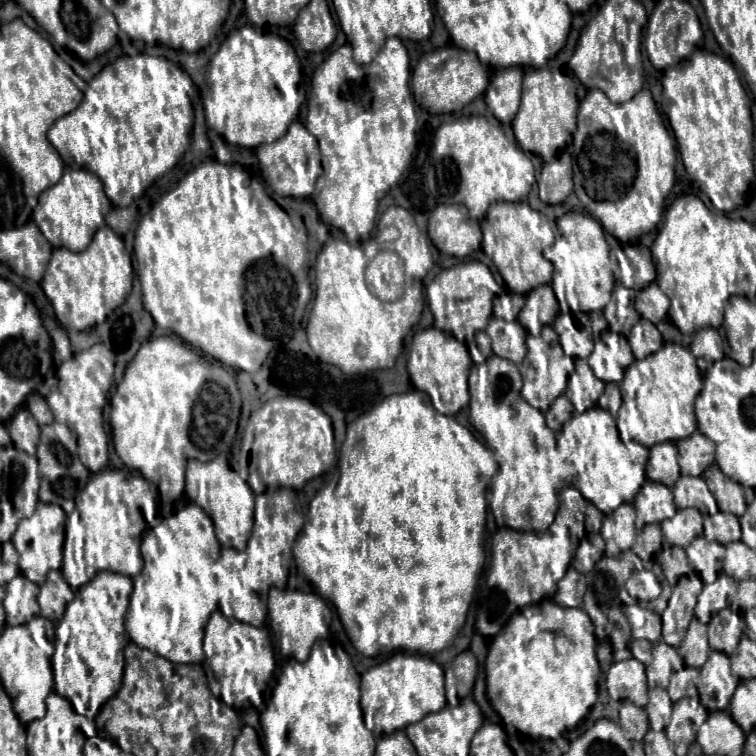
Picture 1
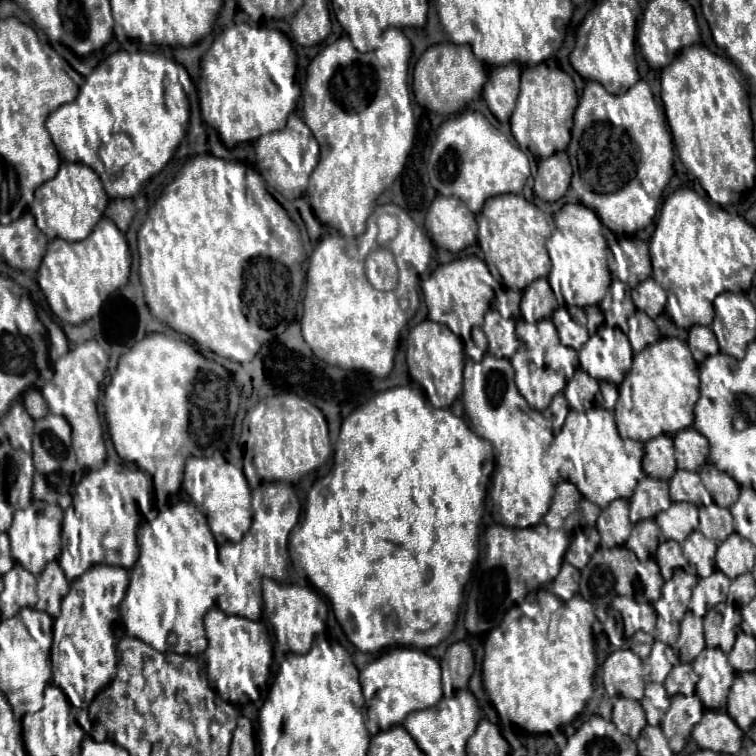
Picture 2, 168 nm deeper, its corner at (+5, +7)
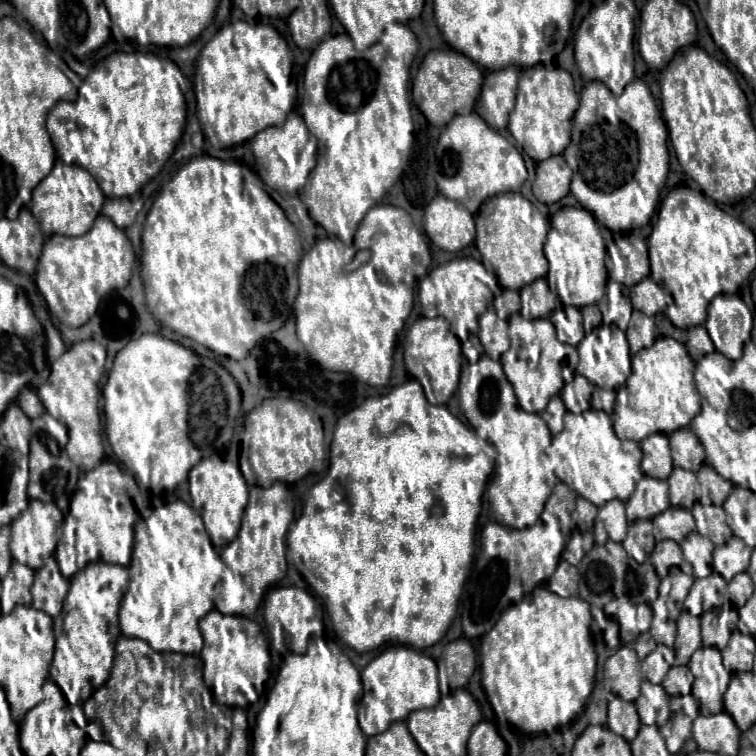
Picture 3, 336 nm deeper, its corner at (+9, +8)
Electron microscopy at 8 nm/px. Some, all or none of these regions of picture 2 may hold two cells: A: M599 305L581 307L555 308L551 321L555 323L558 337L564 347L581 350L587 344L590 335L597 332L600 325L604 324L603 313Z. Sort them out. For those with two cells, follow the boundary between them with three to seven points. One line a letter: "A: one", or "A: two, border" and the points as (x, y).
A: two, border (584, 308), (587, 331), (590, 334)

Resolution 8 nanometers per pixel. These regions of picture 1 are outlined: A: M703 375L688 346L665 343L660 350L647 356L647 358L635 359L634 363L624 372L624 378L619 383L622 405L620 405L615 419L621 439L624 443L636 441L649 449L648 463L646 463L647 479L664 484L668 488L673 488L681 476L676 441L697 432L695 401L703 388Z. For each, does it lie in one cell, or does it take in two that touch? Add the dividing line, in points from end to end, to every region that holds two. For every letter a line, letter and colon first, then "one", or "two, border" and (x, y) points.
A: two, border (675, 443), (672, 440), (663, 441), (648, 448)

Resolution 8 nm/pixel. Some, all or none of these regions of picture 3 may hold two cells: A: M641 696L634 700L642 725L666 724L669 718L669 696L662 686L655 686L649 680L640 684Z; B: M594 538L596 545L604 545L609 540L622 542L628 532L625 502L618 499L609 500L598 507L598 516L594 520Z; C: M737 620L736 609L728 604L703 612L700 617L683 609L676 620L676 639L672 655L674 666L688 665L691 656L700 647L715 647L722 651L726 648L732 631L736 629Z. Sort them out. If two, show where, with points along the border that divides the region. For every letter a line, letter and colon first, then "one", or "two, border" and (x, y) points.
A: one
B: one
C: two, border (700, 617), (699, 629), (702, 646)

